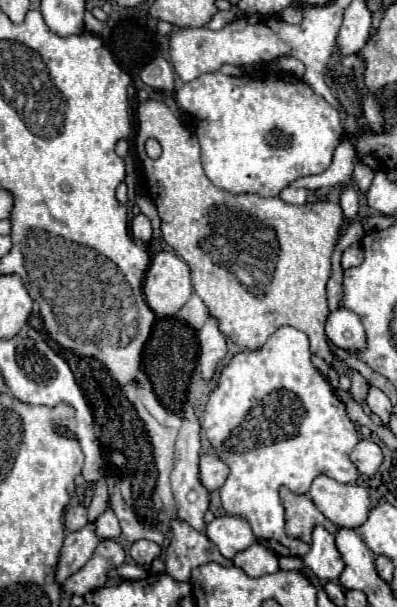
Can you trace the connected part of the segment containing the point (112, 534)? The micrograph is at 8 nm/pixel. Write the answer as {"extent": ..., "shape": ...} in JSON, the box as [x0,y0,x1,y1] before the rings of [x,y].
{"extent":[95,508,121,540],"shape":[[[107,508],[97,520],[95,520],[95,536],[99,540],[109,540],[109,538],[119,538],[121,536],[121,528],[119,528],[119,520],[115,518],[115,512],[111,508]]]}

